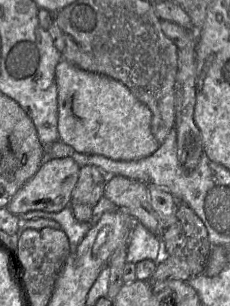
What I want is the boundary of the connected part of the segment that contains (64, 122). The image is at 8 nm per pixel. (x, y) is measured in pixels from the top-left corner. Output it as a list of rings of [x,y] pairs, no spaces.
[[[62,59],[55,70],[60,141],[77,152],[116,161],[152,155],[160,146],[151,132],[152,113],[121,82],[87,72]]]

